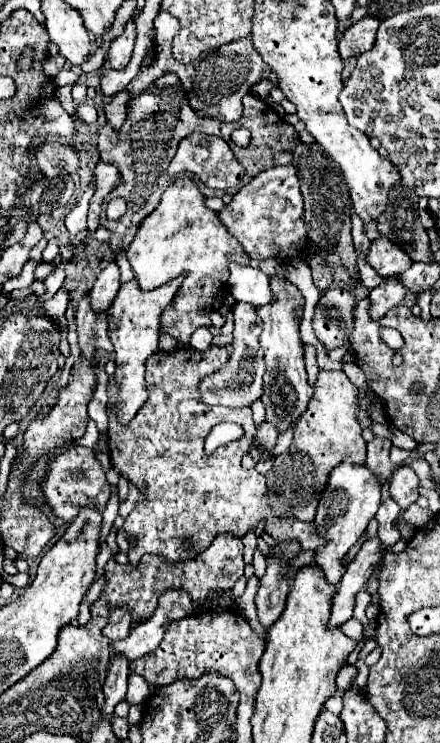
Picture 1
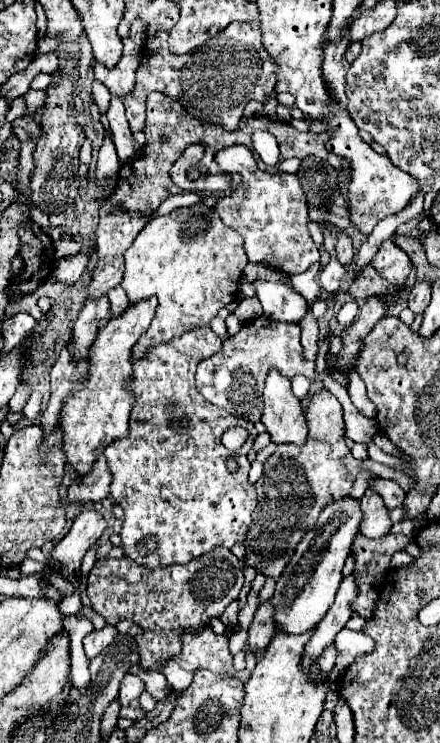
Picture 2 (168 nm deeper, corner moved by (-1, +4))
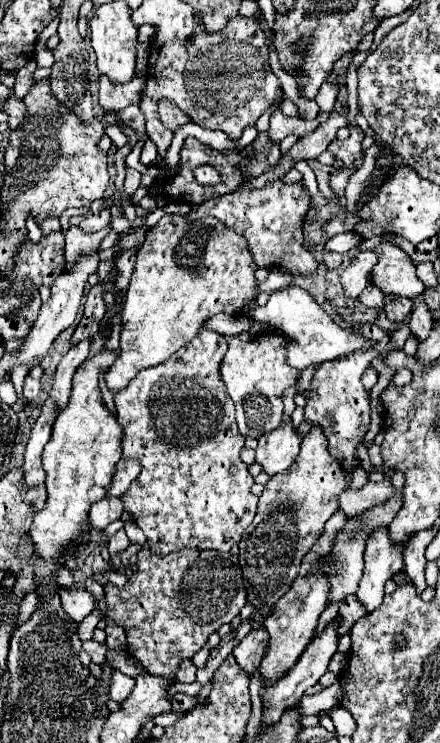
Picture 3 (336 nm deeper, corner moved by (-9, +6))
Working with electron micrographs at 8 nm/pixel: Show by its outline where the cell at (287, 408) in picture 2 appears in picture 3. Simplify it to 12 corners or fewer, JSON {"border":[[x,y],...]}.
{"border":[[291,418],[259,438],[255,462],[269,476],[287,470],[303,436]]}

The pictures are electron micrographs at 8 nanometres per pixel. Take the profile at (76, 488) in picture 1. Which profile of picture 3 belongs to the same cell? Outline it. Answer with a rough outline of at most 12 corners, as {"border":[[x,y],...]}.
{"border":[[119,460],[107,498],[123,496],[139,474],[137,460]]}

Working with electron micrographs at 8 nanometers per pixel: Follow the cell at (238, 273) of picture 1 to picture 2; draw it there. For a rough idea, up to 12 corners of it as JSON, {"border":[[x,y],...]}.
{"border":[[255,282],[265,318],[299,324],[307,300],[277,282]]}

